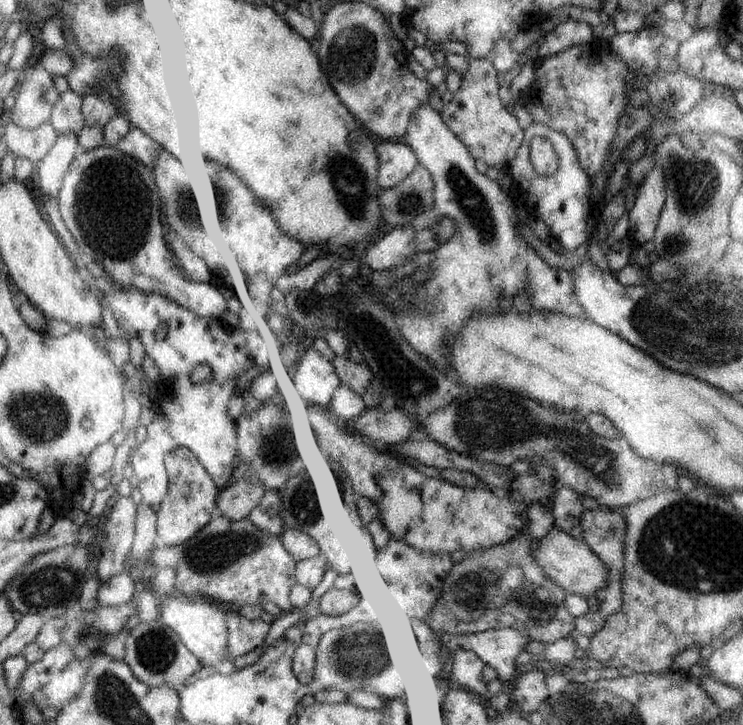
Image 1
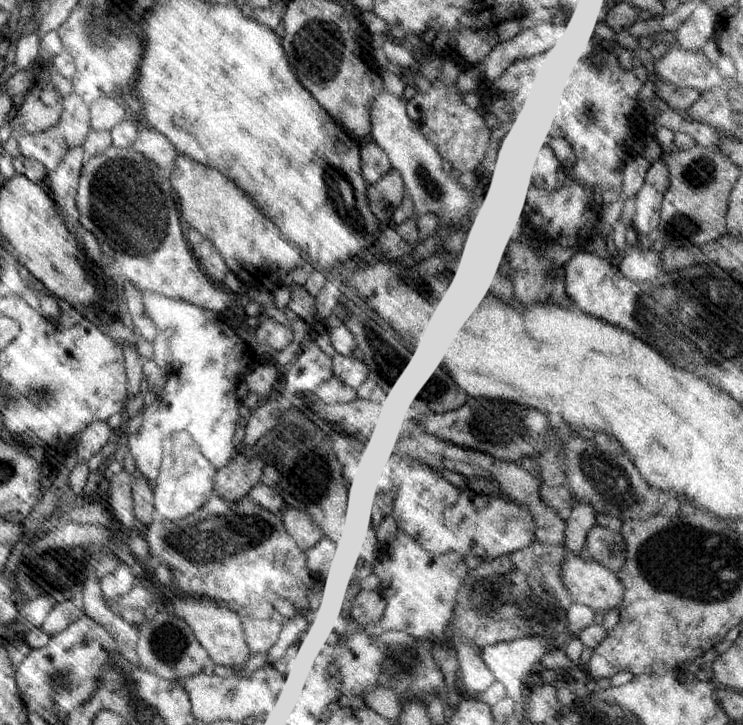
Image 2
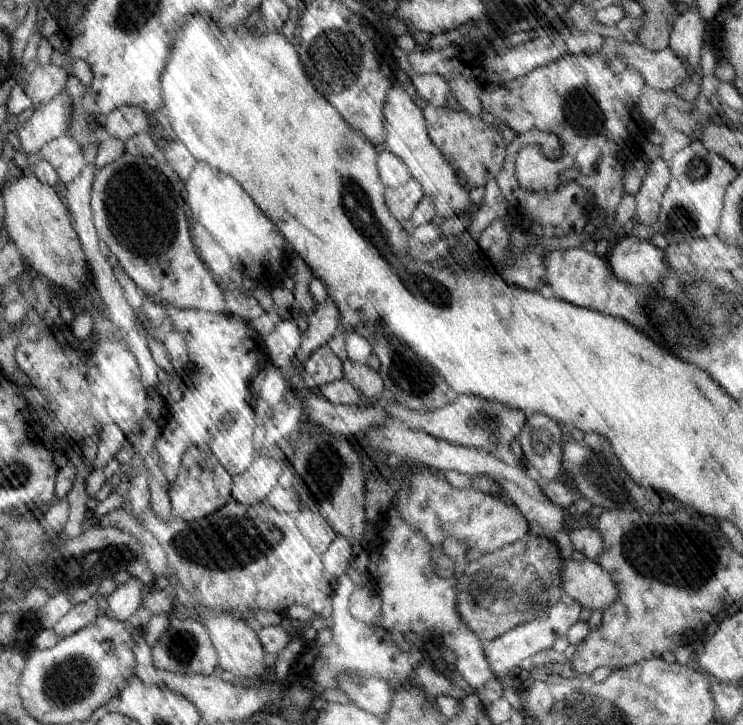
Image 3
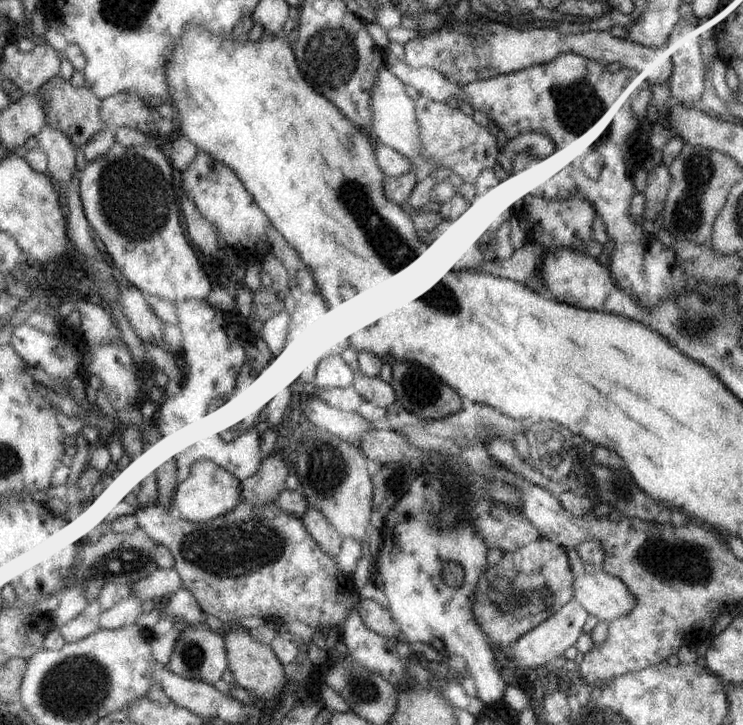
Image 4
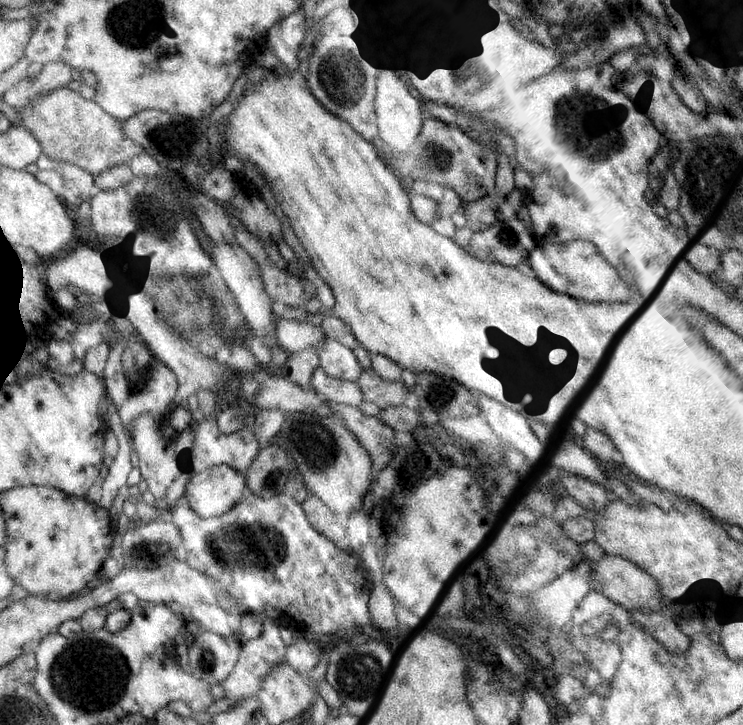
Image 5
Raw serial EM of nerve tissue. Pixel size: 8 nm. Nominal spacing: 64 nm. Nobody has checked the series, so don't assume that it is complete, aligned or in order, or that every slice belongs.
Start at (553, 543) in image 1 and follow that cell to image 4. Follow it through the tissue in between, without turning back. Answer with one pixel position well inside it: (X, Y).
(605, 597)

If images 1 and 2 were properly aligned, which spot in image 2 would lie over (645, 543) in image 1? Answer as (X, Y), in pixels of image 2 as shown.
(646, 558)

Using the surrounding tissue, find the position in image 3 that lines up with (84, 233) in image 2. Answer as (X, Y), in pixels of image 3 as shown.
(94, 237)

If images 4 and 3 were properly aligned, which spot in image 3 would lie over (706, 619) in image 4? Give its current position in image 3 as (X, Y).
(702, 614)

